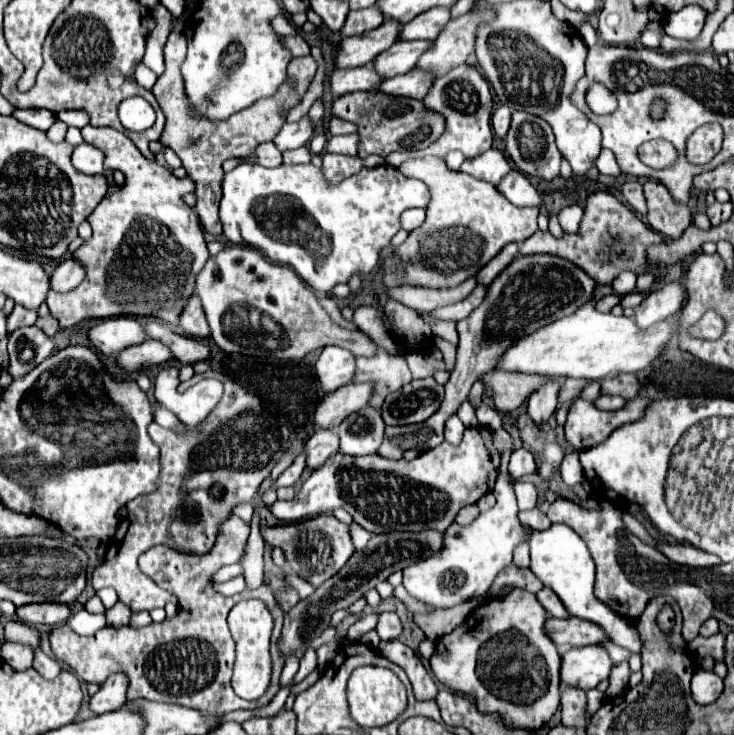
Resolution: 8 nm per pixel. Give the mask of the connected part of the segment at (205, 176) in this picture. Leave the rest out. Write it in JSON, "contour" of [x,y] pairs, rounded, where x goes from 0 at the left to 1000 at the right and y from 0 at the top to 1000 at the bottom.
{"contour":[[[233,44],[225,60],[225,98],[214,106],[206,125],[211,128],[228,166],[225,177],[219,182],[219,196],[230,199],[249,220],[249,229],[255,231],[255,239],[266,248],[266,267],[268,267],[268,294],[277,305],[277,310],[290,318],[301,321],[301,297],[298,297],[298,272],[301,272],[301,242],[304,231],[301,223],[309,215],[317,212],[342,212],[347,201],[358,193],[369,193],[377,180],[386,171],[386,154],[391,147],[407,140],[411,131],[421,120],[426,101],[432,98],[432,84],[421,75],[401,78],[394,87],[394,103],[399,106],[399,114],[386,114],[380,125],[369,133],[356,133],[345,144],[317,155],[307,166],[285,166],[279,158],[260,158],[257,152],[257,136],[252,133],[252,112],[247,106],[247,84],[252,82],[255,68],[255,52],[249,44]]]}

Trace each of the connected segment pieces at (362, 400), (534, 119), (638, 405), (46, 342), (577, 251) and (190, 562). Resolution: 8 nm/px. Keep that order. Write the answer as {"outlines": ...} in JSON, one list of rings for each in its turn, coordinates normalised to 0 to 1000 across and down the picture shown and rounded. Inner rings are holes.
{"outlines":[[[[478,520],[456,533],[448,533],[429,558],[429,577],[437,582],[459,582],[475,563],[503,552],[508,522]]],[[[713,150],[699,152],[699,163],[696,163],[696,174],[688,185],[688,204],[693,210],[693,215],[699,218],[702,229],[713,237],[721,239],[732,239],[740,245],[756,245],[762,239],[762,229],[764,229],[764,207],[756,199],[756,188],[751,180],[751,171],[737,163],[734,158],[718,155]]],[[[786,539],[772,563],[770,593],[783,612],[800,612],[805,607],[819,604],[838,582],[876,569],[887,547],[887,541],[873,539],[868,544],[857,544],[851,555],[841,561],[824,561],[816,558],[808,547],[800,547]]],[[[48,441],[23,446],[12,454],[12,506],[31,512],[53,493],[67,487],[75,476],[72,463]]],[[[813,261],[800,269],[797,280],[797,294],[792,302],[792,318],[789,321],[770,321],[770,324],[753,324],[751,318],[740,318],[732,313],[723,324],[710,329],[707,335],[707,348],[723,348],[723,346],[753,346],[762,351],[772,351],[792,367],[797,367],[811,384],[815,385],[815,396],[824,403],[835,397],[832,384],[835,378],[849,370],[849,367],[862,367],[862,370],[887,370],[892,378],[901,376],[903,365],[890,362],[879,351],[879,340],[887,332],[901,329],[903,321],[884,313],[857,283],[851,283],[838,267],[827,261]]],[[[312,702],[312,710],[301,713],[301,724],[285,754],[255,756],[247,751],[236,751],[228,743],[211,743],[200,748],[189,759],[189,773],[244,816],[241,835],[236,841],[222,844],[219,849],[208,846],[195,854],[146,852],[132,857],[127,865],[110,865],[99,860],[91,849],[78,852],[67,863],[67,873],[75,895],[89,901],[97,909],[97,914],[105,917],[105,922],[116,928],[129,928],[129,917],[132,917],[129,895],[132,887],[140,887],[138,890],[138,895],[143,898],[138,901],[140,917],[159,917],[159,914],[173,917],[176,952],[198,950],[208,955],[244,955],[244,961],[268,963],[279,971],[304,971],[315,966],[345,966],[345,963],[364,961],[380,941],[383,912],[388,906],[388,893],[383,890],[377,876],[383,868],[388,830],[380,824],[375,805],[364,795],[353,797],[350,803],[334,803],[331,808],[320,808],[320,811],[301,811],[298,805],[290,803],[290,781],[315,765],[328,765],[328,759],[334,756],[337,732],[339,732],[339,716],[328,705]],[[337,814],[361,816],[375,841],[375,857],[369,868],[372,925],[364,944],[345,955],[326,950],[315,936],[320,879],[309,854],[309,835],[315,824]]]]}

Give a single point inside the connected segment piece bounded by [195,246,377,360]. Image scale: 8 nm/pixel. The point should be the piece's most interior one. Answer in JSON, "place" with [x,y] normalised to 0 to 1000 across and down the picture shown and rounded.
{"place":[346,418]}

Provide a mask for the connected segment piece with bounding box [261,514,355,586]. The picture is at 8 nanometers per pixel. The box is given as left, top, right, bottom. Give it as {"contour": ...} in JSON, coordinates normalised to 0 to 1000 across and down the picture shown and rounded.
{"contour":[[[437,699],[405,713],[391,713],[391,716],[372,716],[372,718],[358,718],[358,732],[364,740],[369,743],[383,743],[388,756],[391,756],[391,767],[394,776],[405,784],[410,784],[413,789],[435,797],[443,789],[448,789],[454,781],[459,781],[459,776],[465,776],[470,770],[470,765],[481,756],[484,743],[478,735],[478,724],[473,713],[465,713],[456,702],[448,699]]]}

